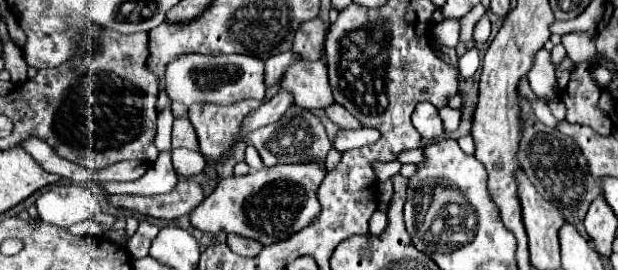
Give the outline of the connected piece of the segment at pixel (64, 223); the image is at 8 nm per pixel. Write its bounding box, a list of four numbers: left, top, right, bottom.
[36,185,100,229]

